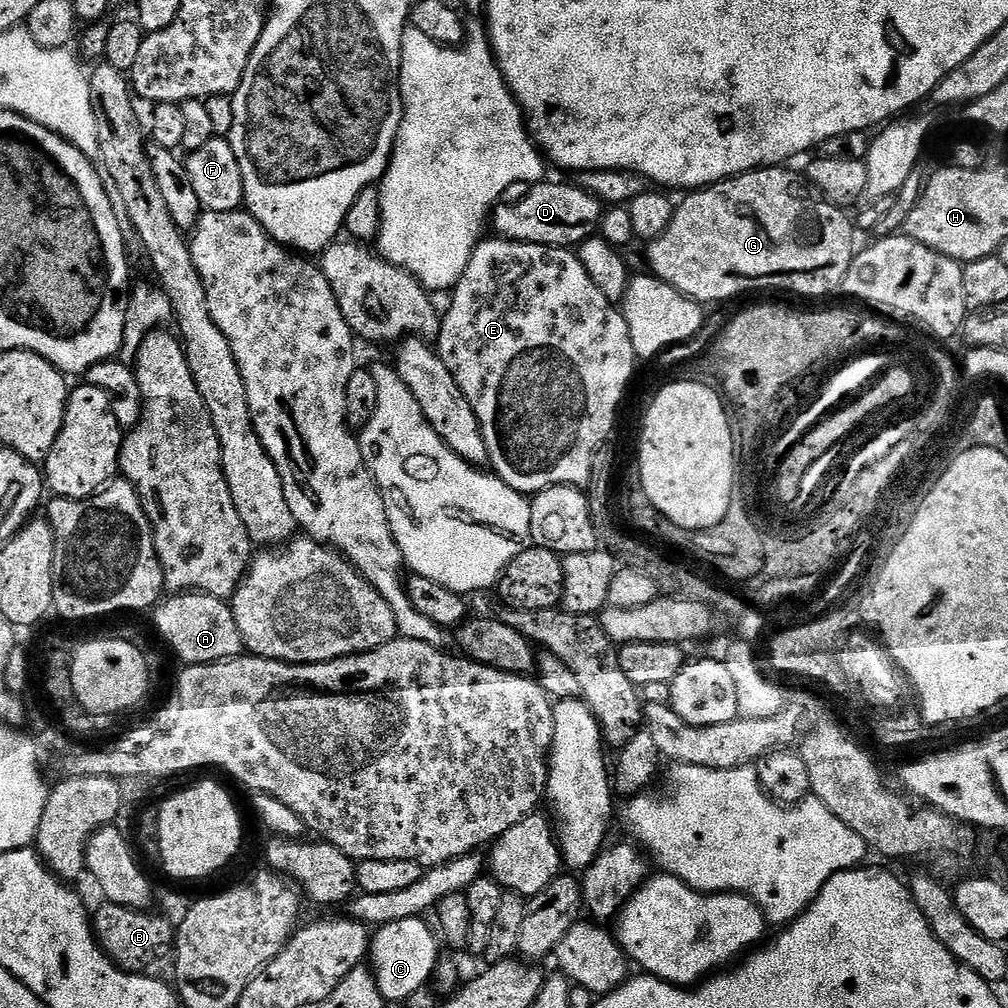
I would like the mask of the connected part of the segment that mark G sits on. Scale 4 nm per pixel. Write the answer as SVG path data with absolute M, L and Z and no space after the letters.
M773 166L771 168L757 168L755 172L744 172L741 176L734 176L731 180L723 180L717 184L711 184L708 188L692 190L687 193L684 201L676 204L676 213L666 226L666 230L658 239L651 241L648 248L648 264L651 275L657 280L666 282L672 288L676 288L691 300L701 305L716 304L719 300L732 300L743 292L752 292L755 288L781 288L784 292L793 292L796 296L824 296L827 292L839 289L844 283L846 274L850 270L853 260L856 258L858 245L856 245L857 229L854 220L847 216L845 209L839 204L832 204L820 193L814 185L808 182L807 175L791 172L788 166Z

